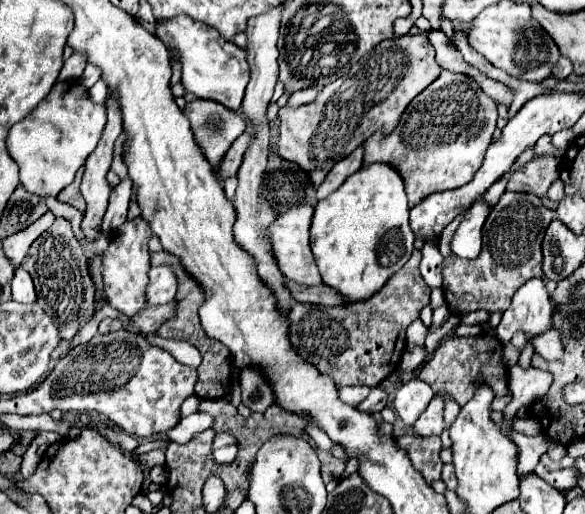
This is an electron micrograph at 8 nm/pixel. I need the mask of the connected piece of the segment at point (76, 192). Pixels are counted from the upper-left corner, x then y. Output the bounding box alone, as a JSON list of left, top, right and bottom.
[56,169,86,211]

